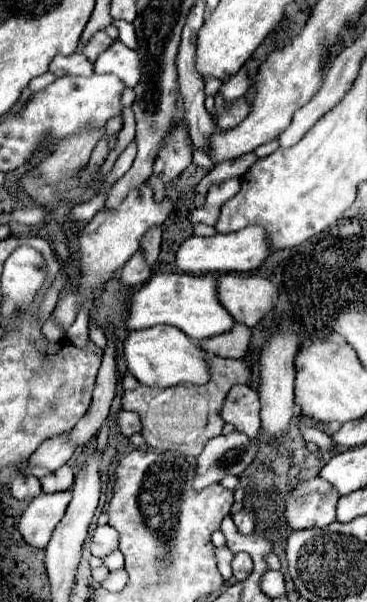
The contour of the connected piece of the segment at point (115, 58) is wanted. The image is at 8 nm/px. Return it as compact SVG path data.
M114 41L114 45L96 59L94 73L114 73L126 83L126 87L136 87L142 77L142 65L136 51Z

